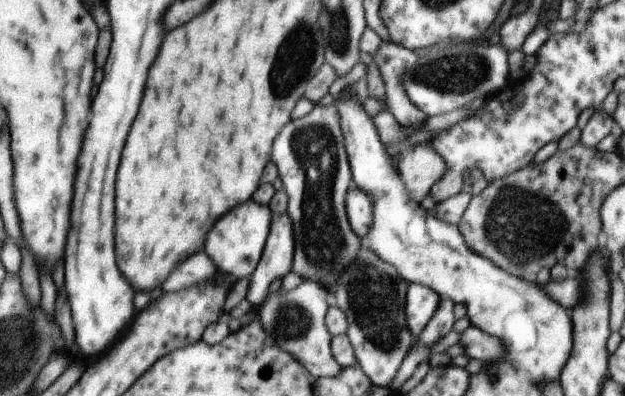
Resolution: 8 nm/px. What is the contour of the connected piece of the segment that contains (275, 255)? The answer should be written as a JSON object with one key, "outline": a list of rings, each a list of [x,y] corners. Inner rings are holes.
{"outline":[[[285,212],[273,216],[273,233],[269,237],[265,254],[255,270],[249,285],[247,300],[252,308],[261,308],[268,288],[283,279],[293,268],[293,235]]]}

